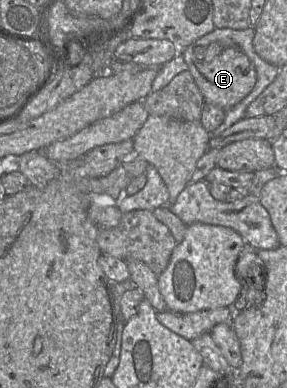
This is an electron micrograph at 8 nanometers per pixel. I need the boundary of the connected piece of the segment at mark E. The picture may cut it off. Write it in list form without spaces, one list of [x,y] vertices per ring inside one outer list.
[[[194,45],[180,49],[204,101],[225,111],[241,102],[255,87],[257,72],[254,64],[238,47],[227,47],[210,62],[199,61],[193,54]]]

